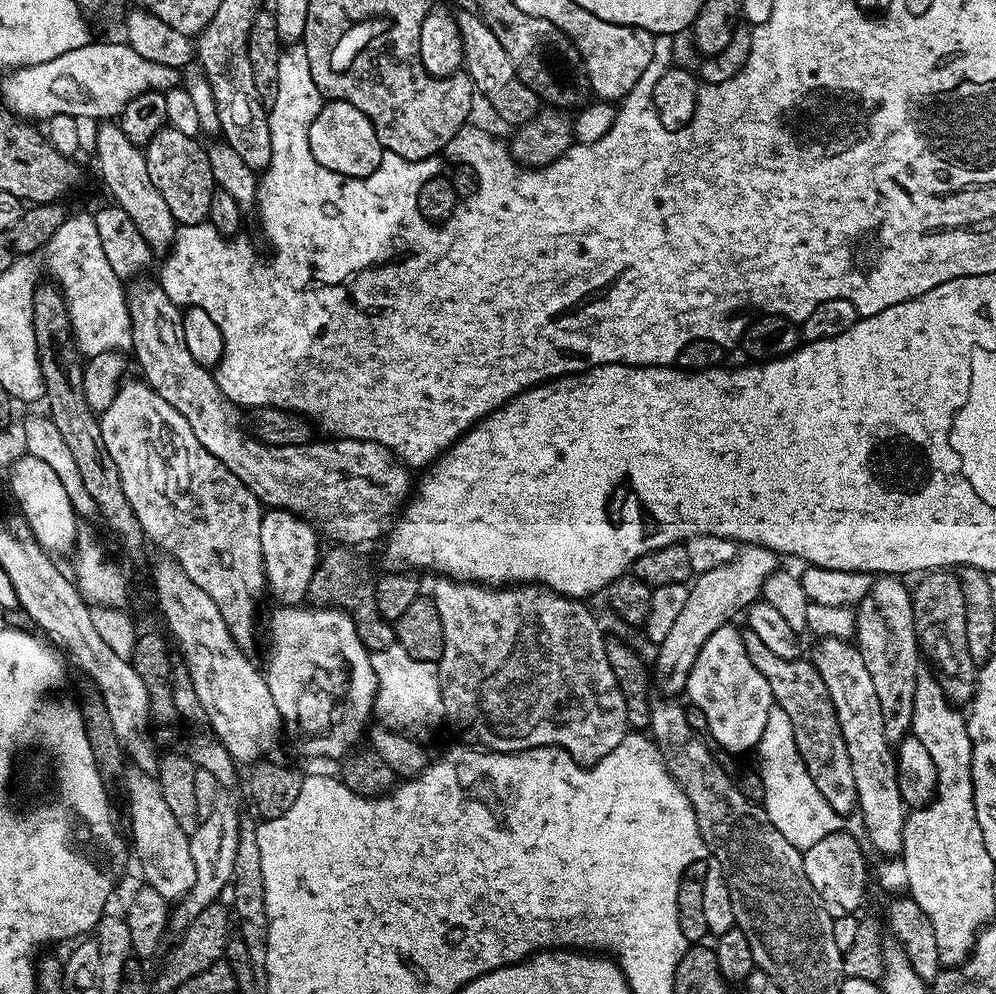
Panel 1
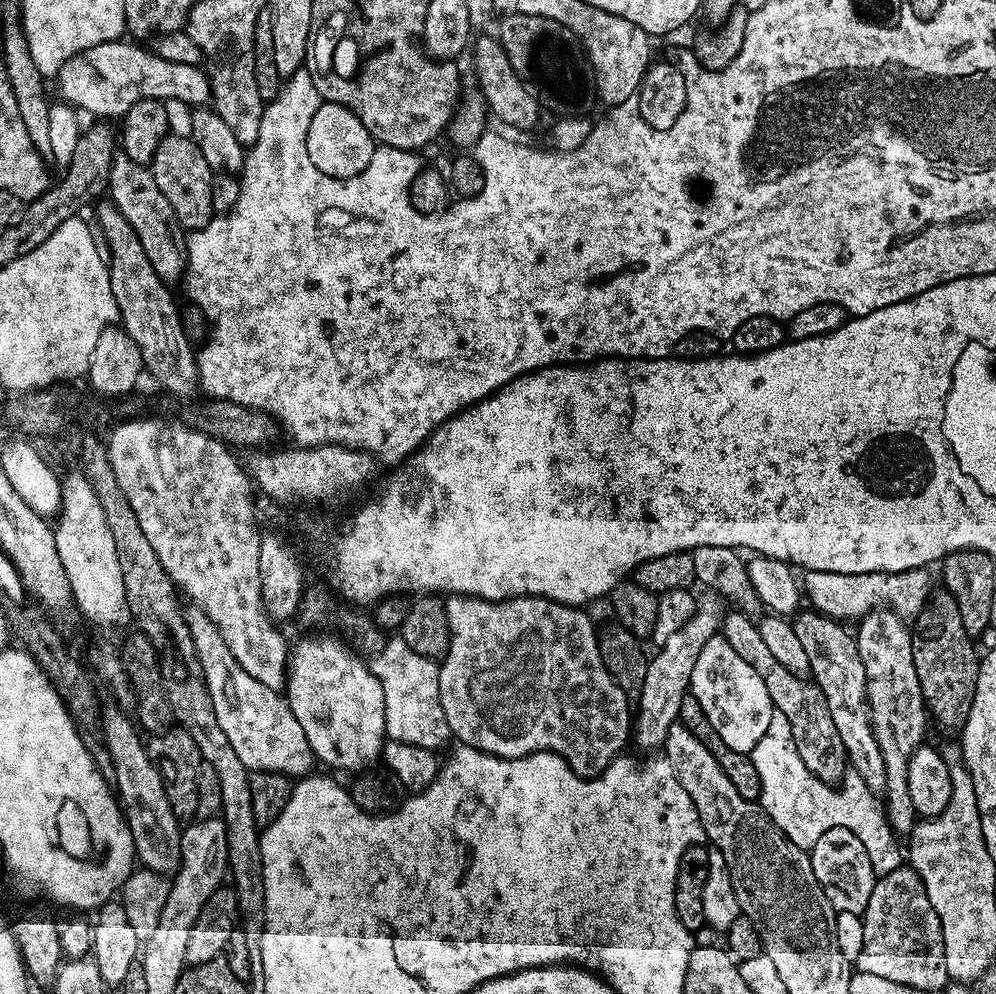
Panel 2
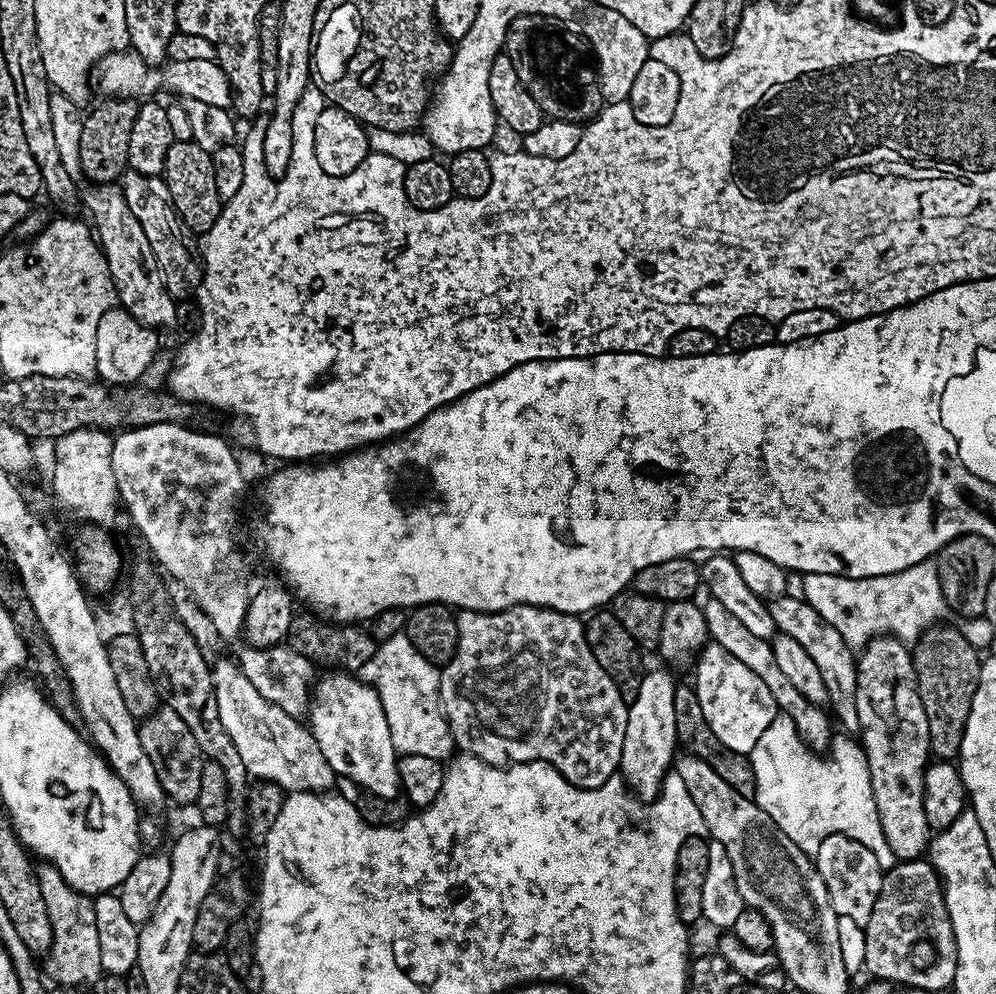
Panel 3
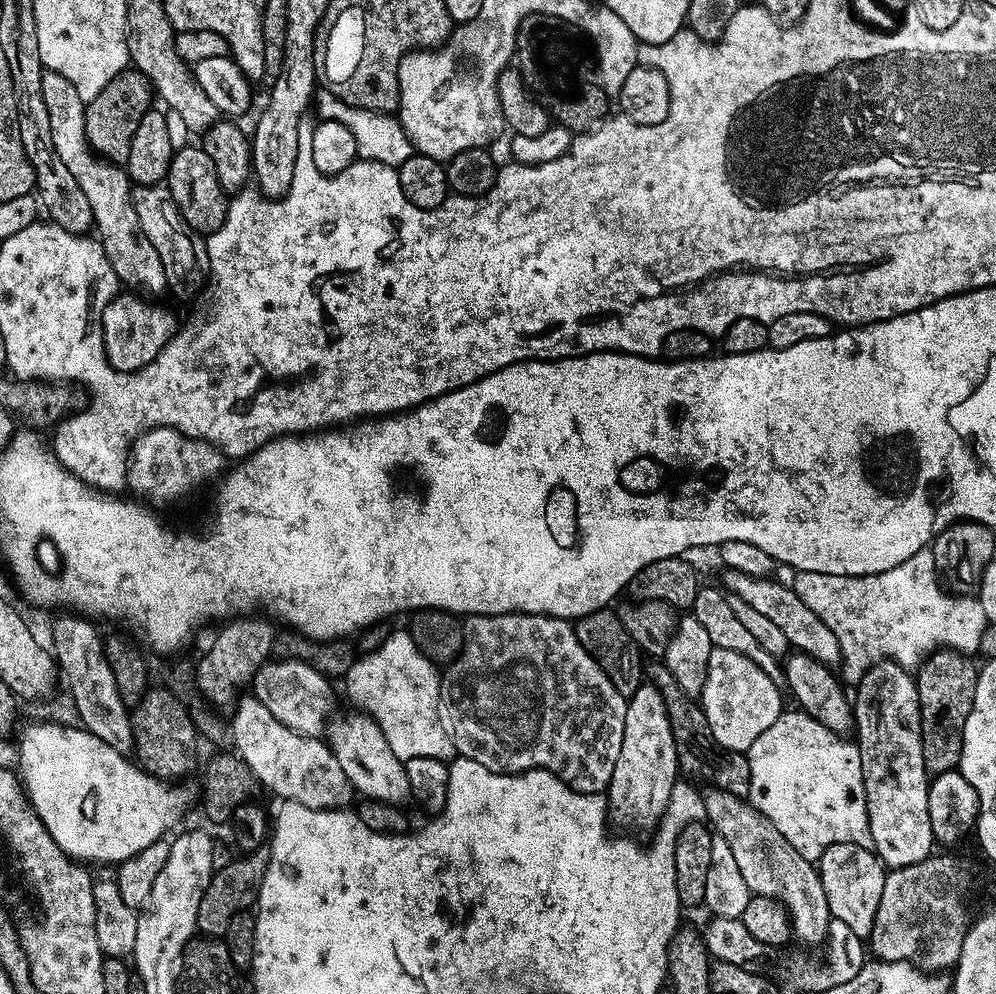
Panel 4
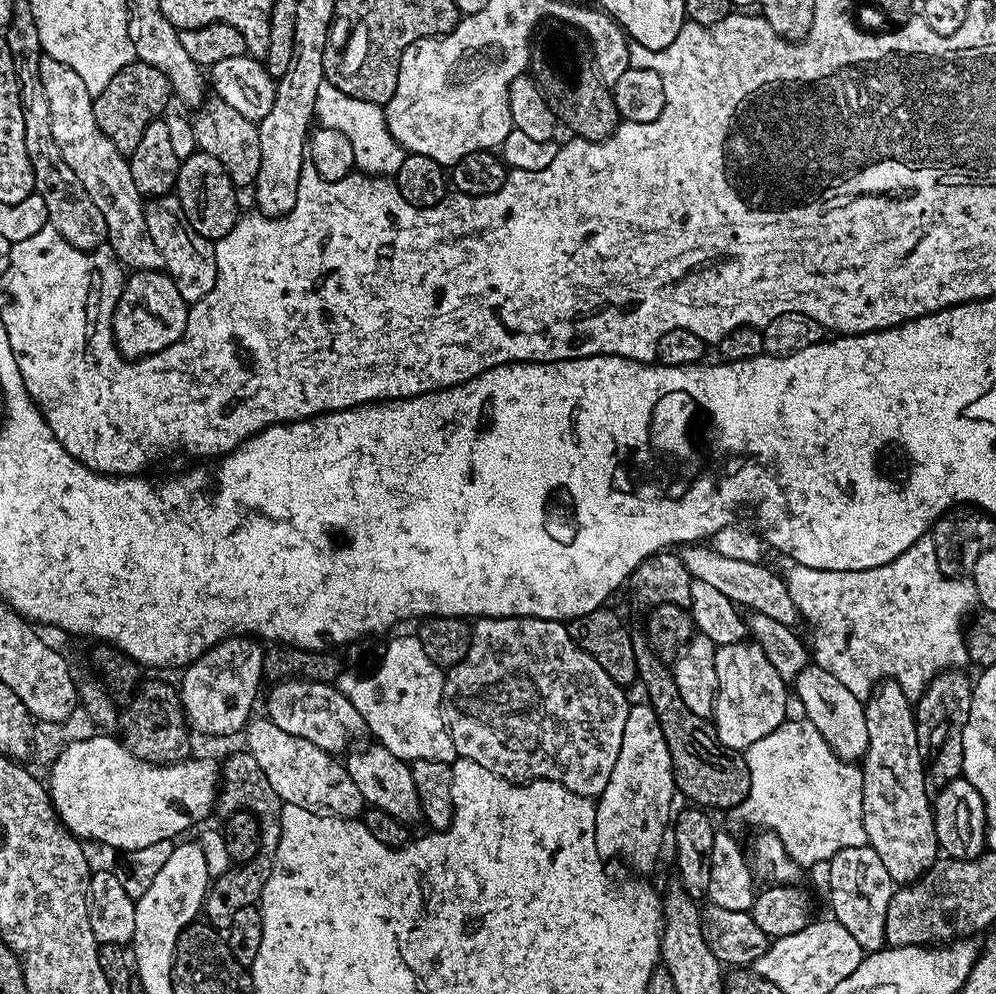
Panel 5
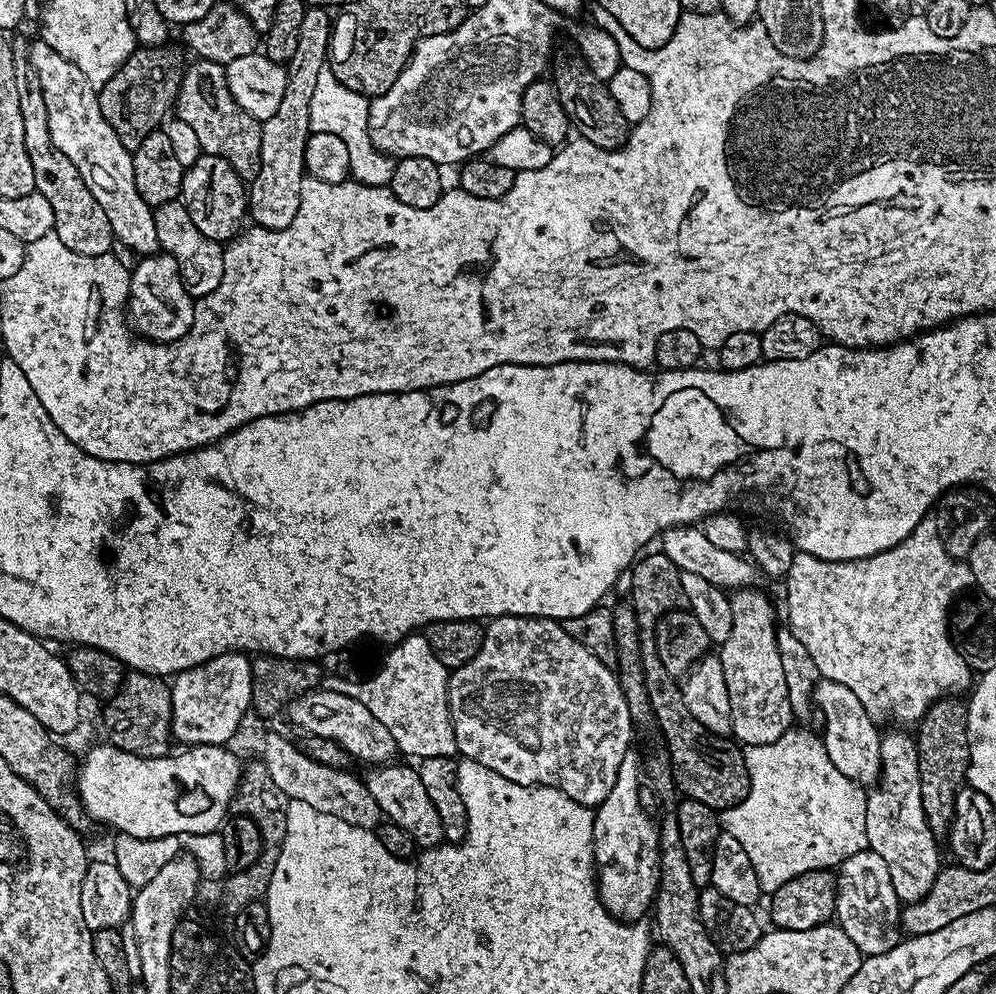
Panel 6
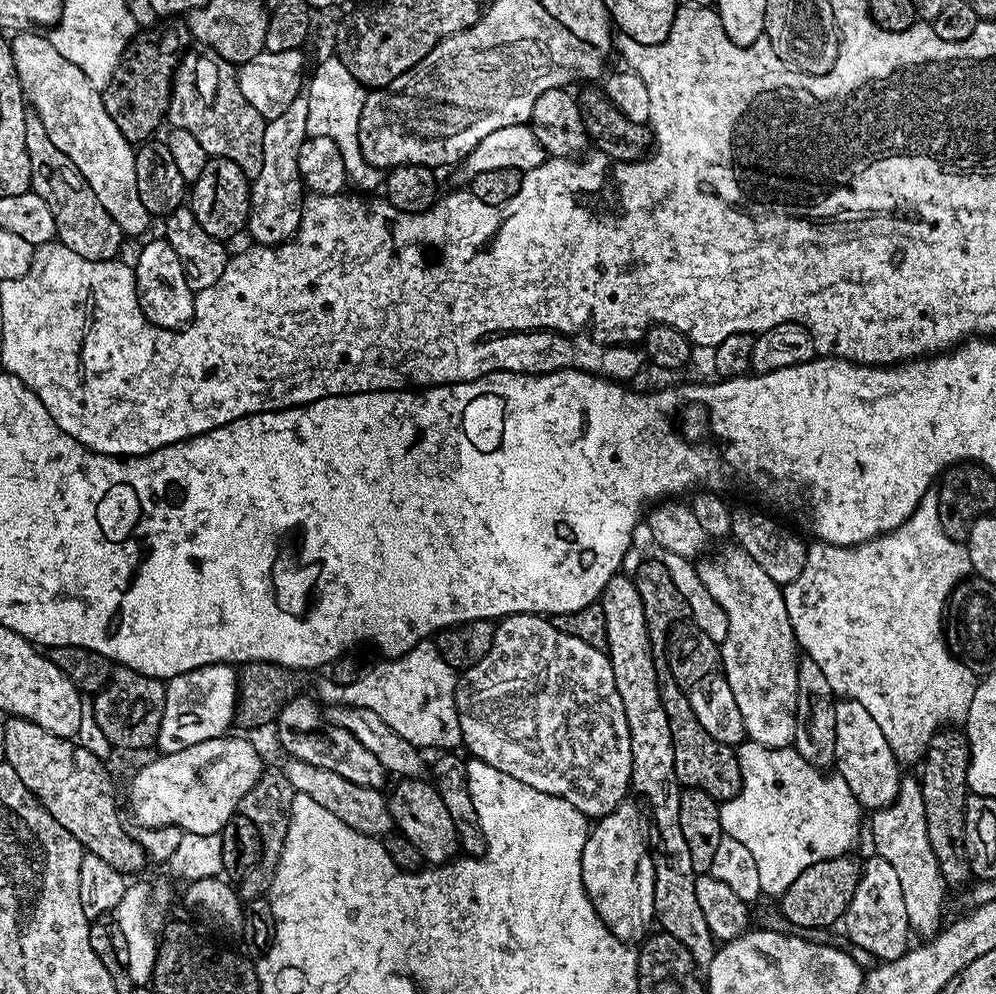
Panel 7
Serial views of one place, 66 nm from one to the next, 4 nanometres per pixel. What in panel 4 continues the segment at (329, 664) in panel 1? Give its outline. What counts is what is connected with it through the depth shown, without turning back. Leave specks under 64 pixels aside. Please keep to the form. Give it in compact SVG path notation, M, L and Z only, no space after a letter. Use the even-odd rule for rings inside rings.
M352 710L349 716L339 716L326 729L326 743L335 758L338 758L342 771L355 791L370 800L407 805L412 794L410 778L406 778L404 761L398 758L398 754L394 754L394 750L390 750L390 742L386 742L386 734L382 734L378 722L360 710Z

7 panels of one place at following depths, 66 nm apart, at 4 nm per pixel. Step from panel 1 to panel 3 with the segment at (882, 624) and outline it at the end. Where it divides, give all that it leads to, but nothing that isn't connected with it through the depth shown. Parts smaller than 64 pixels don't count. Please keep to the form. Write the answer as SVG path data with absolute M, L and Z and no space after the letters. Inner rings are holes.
M887 635L878 636L864 645L856 661L856 709L860 723L858 740L866 754L882 834L897 861L923 857L930 843L930 829L924 809L924 769L930 763L930 726L926 722L922 698L916 689L912 654L905 641Z

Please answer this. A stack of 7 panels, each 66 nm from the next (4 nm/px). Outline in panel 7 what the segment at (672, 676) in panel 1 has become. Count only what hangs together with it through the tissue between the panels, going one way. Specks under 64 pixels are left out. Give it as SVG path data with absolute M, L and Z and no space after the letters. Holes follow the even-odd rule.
M625 798L610 814L591 825L588 841L582 850L582 882L594 910L602 922L620 940L640 942L653 927L654 866L645 825L640 825L642 812Z

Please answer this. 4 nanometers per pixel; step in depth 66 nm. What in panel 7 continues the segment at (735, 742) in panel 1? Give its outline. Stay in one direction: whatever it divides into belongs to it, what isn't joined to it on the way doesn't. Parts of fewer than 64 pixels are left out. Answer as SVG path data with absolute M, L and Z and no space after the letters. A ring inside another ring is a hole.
M731 547L725 550L724 556L701 559L698 564L698 575L706 590L710 590L713 604L720 607L722 615L728 620L726 638L720 650L722 675L728 679L730 690L734 690L734 702L738 702L742 722L746 722L747 739L753 740L755 744L764 744L767 748L786 748L796 739L798 645L792 623L786 614L784 589L743 548Z

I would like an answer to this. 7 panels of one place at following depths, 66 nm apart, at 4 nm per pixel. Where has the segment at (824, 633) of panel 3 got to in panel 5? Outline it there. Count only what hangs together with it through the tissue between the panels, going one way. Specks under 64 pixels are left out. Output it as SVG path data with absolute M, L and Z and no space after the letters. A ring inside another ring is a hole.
M684 546L679 549L678 555L693 580L706 582L706 586L714 586L718 594L726 594L726 598L730 598L741 609L753 608L753 613L774 618L774 622L789 626L795 625L795 620L798 620L787 579L781 573L779 576L778 573L771 572L766 566L767 563L755 564L738 562L735 558L722 558L722 554L718 554L710 546Z

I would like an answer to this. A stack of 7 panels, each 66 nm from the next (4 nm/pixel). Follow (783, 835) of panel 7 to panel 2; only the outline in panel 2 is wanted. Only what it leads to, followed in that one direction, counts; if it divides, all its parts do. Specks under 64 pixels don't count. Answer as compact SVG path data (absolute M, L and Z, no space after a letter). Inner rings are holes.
M773 711L770 726L766 726L766 734L762 734L762 742L754 746L750 755L760 779L758 803L764 813L782 829L784 837L794 842L794 846L810 850L814 842L826 834L826 830L848 828L860 839L862 846L866 846L877 877L890 874L902 866L901 841L900 844L896 841L899 840L897 833L888 825L885 809L877 795L855 774L845 775L837 788L824 784L817 776L810 774L810 770L806 770L806 762L798 758L786 714Z

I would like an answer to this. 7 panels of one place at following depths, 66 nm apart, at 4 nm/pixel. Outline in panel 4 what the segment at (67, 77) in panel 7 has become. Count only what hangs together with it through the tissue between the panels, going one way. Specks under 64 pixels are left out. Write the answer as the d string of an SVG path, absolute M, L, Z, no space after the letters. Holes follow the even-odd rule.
M45 71L42 78L42 98L46 102L46 111L50 114L50 134L52 145L66 165L66 170L74 174L74 182L82 186L82 194L90 198L90 210L98 239L104 245L106 258L110 258L110 266L114 266L114 274L121 285L129 284L129 289L144 292L164 292L168 286L166 270L162 266L162 258L158 258L158 250L150 243L150 238L142 234L142 226L138 226L138 214L134 214L132 205L133 183L127 171L91 151L86 138L86 122L84 110L86 102L78 98L78 90L62 74Z

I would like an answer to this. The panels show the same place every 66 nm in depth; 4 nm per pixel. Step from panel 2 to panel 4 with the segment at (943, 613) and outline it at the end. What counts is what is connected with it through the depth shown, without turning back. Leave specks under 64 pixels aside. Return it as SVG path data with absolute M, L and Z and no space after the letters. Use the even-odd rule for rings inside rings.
M938 648L925 656L914 676L920 699L922 758L926 770L933 777L953 771L960 762L964 727L966 718L970 718L978 675L977 665L972 665L968 658L955 648Z

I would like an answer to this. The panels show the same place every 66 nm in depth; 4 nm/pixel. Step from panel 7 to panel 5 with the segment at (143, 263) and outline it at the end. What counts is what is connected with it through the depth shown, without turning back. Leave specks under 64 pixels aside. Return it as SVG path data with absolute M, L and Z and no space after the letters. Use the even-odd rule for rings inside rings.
M133 271L124 281L124 289L120 291L112 315L112 336L116 339L116 349L129 360L166 350L166 346L183 338L188 325L189 307L167 272Z

